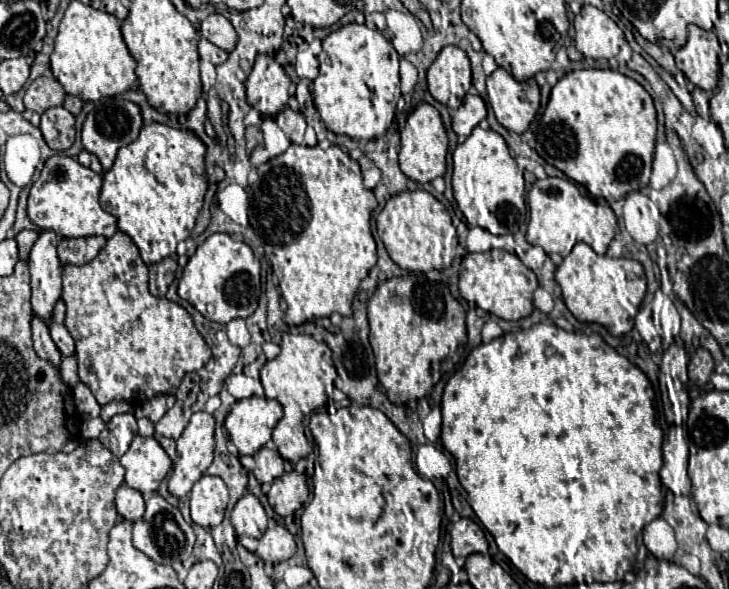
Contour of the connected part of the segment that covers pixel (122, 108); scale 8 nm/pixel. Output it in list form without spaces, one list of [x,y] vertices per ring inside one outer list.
[[[108,97],[108,99],[96,101],[94,109],[86,115],[86,121],[82,125],[82,145],[86,151],[94,153],[100,159],[106,171],[108,167],[112,167],[118,149],[130,145],[138,137],[140,127],[142,127],[142,111],[136,103],[126,101],[122,97]]]

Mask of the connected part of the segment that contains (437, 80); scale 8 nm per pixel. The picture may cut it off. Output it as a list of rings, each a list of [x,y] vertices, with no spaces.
[[[454,45],[444,47],[428,69],[428,91],[432,97],[450,109],[458,109],[470,85],[472,71],[468,55]]]

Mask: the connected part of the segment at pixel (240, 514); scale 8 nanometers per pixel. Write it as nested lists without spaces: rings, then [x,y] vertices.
[[[246,493],[232,509],[230,513],[230,521],[236,529],[236,535],[246,535],[246,537],[254,537],[254,539],[260,539],[266,531],[266,523],[268,523],[268,517],[266,517],[266,511],[264,507],[260,505],[260,501],[252,495],[252,493]]]

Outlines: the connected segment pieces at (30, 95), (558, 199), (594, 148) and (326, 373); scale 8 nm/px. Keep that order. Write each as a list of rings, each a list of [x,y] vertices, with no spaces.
[[[44,73],[38,79],[34,79],[30,83],[30,87],[26,89],[24,105],[30,111],[44,113],[48,107],[62,105],[64,103],[64,95],[66,95],[66,91],[56,81],[56,77],[52,73]]]
[[[546,177],[542,181],[536,181],[528,191],[528,209],[530,223],[526,241],[540,245],[546,255],[558,253],[566,257],[578,241],[588,243],[598,255],[604,255],[618,229],[614,211],[608,205],[598,205],[588,195],[580,195],[580,189],[572,181],[560,177]]]
[[[580,69],[566,73],[552,87],[548,107],[538,123],[534,149],[542,159],[560,169],[566,177],[584,185],[592,197],[604,197],[608,203],[614,203],[628,193],[640,191],[648,185],[654,141],[656,109],[652,97],[640,83],[610,69]]]
[[[284,333],[280,349],[280,355],[260,369],[260,379],[264,387],[264,397],[276,399],[284,409],[284,417],[274,427],[272,441],[286,461],[296,463],[312,451],[312,445],[308,443],[302,427],[306,413],[323,407],[322,409],[330,409],[330,417],[336,417],[334,411],[344,408],[336,408],[335,402],[328,400],[335,389],[337,372],[332,362],[332,351],[326,347],[326,343],[318,343],[312,335]]]

